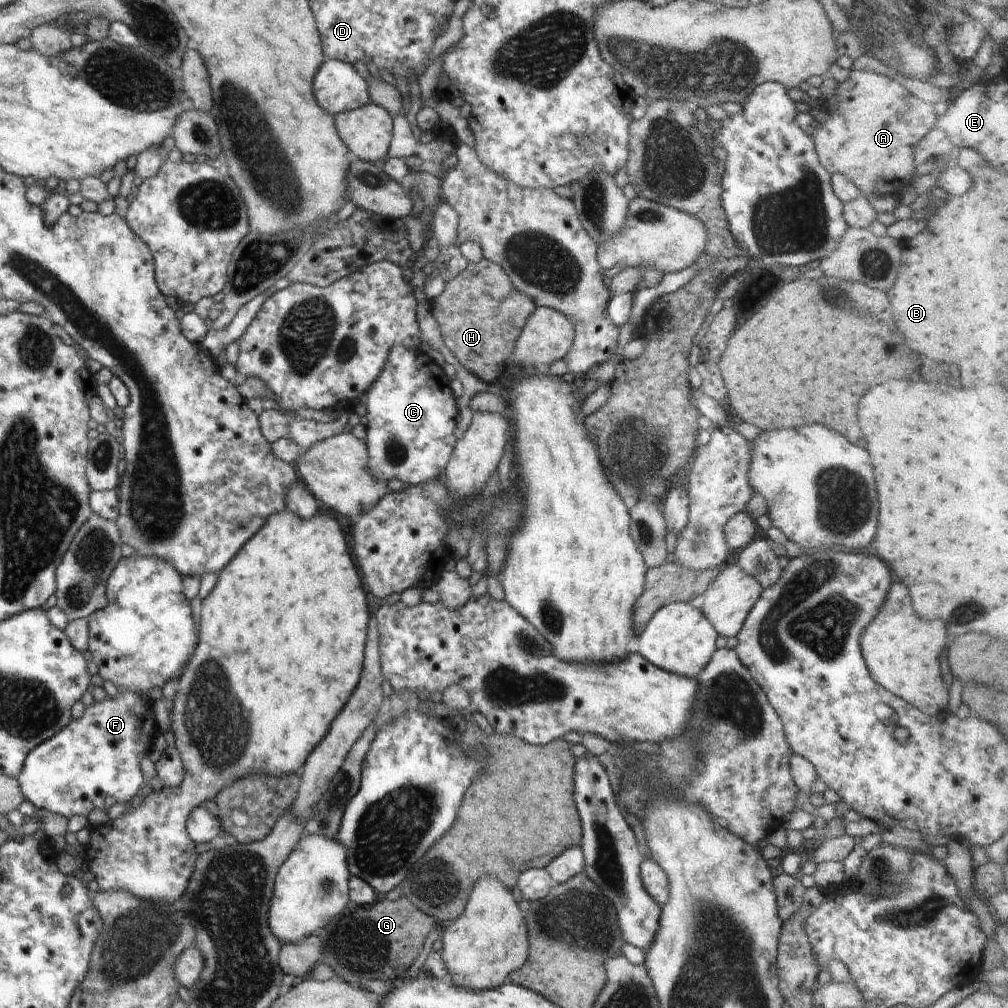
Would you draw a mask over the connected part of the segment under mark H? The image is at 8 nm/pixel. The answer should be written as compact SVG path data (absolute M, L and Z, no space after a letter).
M484 258L477 263L469 262L455 278L446 281L443 292L428 305L454 358L488 384L500 378L524 324L536 308L533 300L512 284L499 264Z

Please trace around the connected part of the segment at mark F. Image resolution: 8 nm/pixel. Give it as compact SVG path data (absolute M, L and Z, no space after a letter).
M121 687L118 688L118 697L113 699L110 696L104 702L95 702L93 706L85 709L82 717L77 720L69 722L60 733L55 734L54 737L50 737L48 741L41 742L36 748L32 750L25 758L24 768L18 773L18 782L24 791L27 800L30 800L35 807L40 809L50 810L54 814L62 814L66 818L71 818L75 814L88 816L89 812L94 809L108 809L116 802L126 802L130 804L130 800L140 792L138 788L142 786L142 772L140 772L140 758L143 757L144 752L146 752L146 742L150 742L150 738L155 737L159 734L157 730L157 722L154 720L154 709L152 700L146 698L144 694L133 693L132 691L126 691Z

